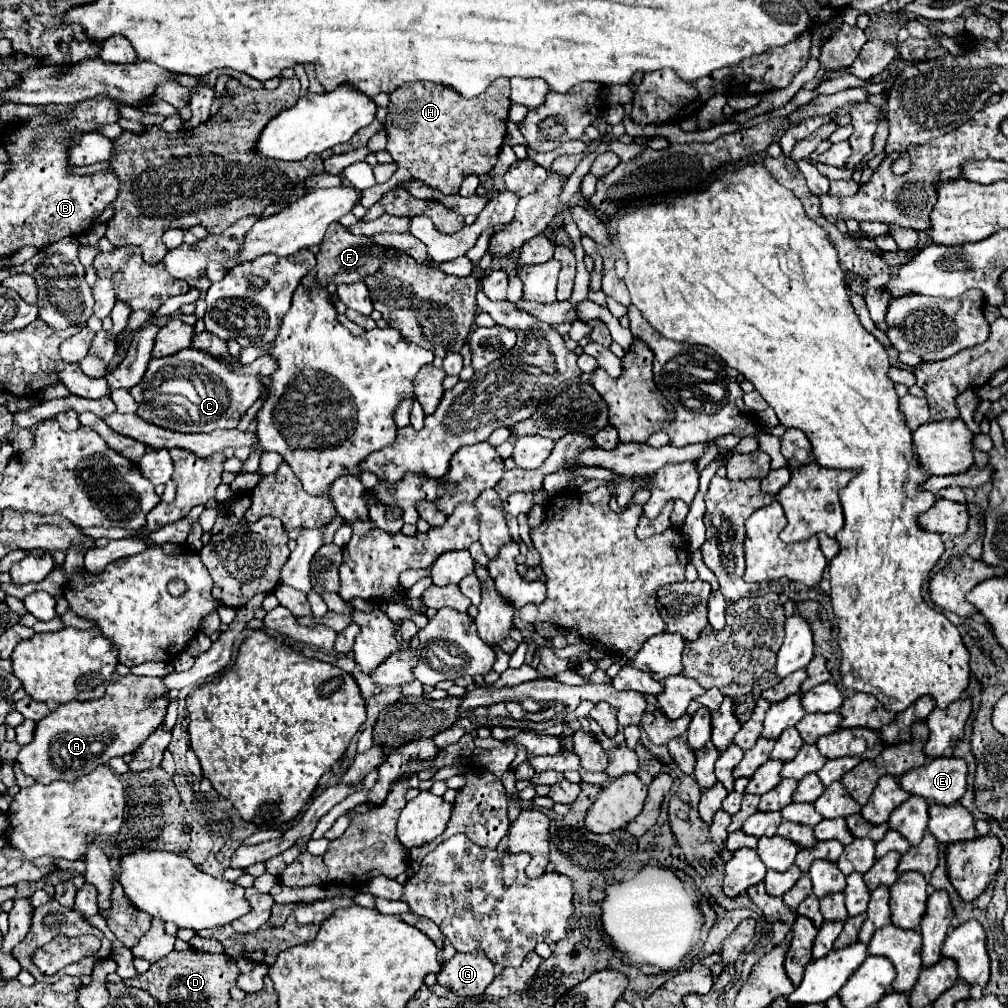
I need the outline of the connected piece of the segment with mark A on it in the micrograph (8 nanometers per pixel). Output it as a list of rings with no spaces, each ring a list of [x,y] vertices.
[[[114,673],[102,699],[68,701],[40,719],[32,741],[20,749],[16,761],[26,775],[42,785],[56,779],[74,781],[80,775],[88,775],[98,765],[108,763],[112,757],[134,753],[162,723],[168,703],[170,697],[164,677],[136,677],[132,673],[122,677]]]

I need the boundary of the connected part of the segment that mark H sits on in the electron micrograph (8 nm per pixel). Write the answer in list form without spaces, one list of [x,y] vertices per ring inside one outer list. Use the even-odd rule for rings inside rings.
[[[496,79],[496,83],[474,99],[462,99],[456,91],[436,83],[404,83],[390,95],[386,133],[386,151],[394,157],[398,167],[410,171],[412,177],[424,181],[428,187],[444,195],[458,193],[460,183],[468,175],[488,173],[506,139],[510,105],[510,79]]]

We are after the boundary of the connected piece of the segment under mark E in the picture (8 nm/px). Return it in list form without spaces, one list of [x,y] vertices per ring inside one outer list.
[[[938,757],[926,767],[904,773],[898,783],[910,795],[920,795],[938,805],[952,805],[966,791],[966,773],[964,759]]]

